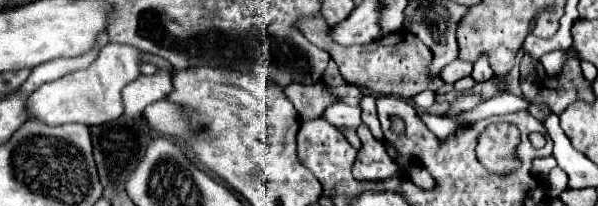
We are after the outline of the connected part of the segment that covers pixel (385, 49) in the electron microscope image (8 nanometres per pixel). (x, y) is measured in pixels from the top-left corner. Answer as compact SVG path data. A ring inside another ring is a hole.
M323 18L315 20L299 20L297 28L319 48L327 50L331 58L337 62L341 74L345 76L347 82L367 86L373 94L395 94L401 98L413 98L423 90L437 90L441 88L443 80L439 76L433 76L429 72L429 64L433 60L433 52L411 32L407 30L397 30L389 36L379 38L377 42L367 45L341 46L335 40L329 38L329 26L325 24Z

